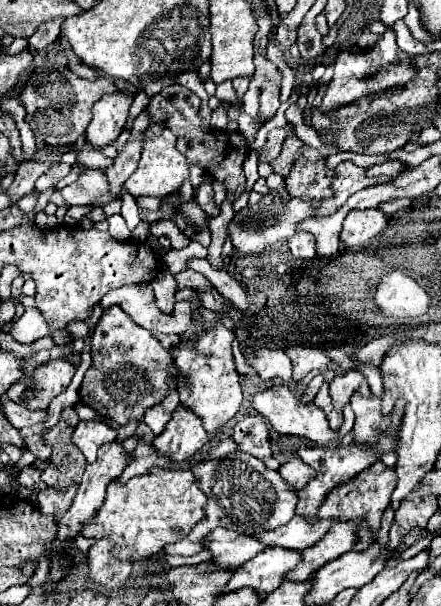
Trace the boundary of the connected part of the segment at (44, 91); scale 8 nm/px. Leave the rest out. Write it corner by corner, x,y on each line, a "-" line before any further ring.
67,66
63,68
63,74
59,70
49,70
41,74
31,74
33,84
27,82
19,94
21,104
25,108
25,122
33,124
33,134
37,140
43,140
51,146
67,146
73,144
87,128
91,120
91,106
99,96
117,92
117,86
105,78
99,76
95,80
87,80
71,72

